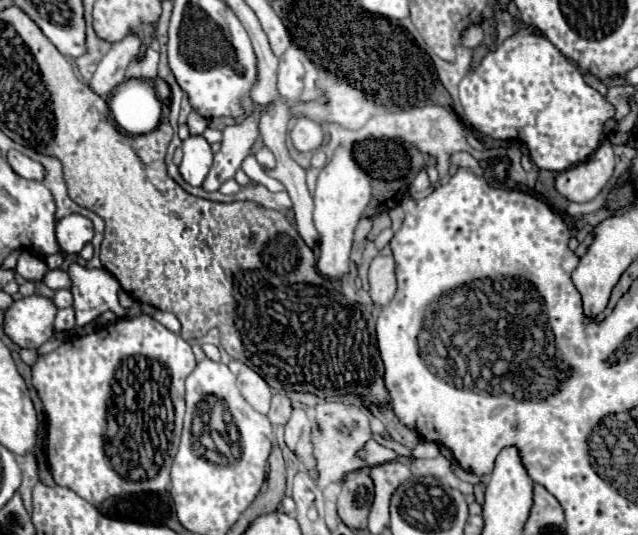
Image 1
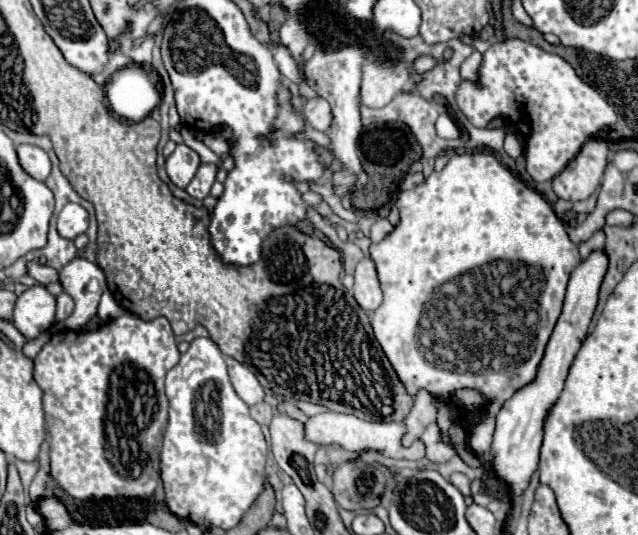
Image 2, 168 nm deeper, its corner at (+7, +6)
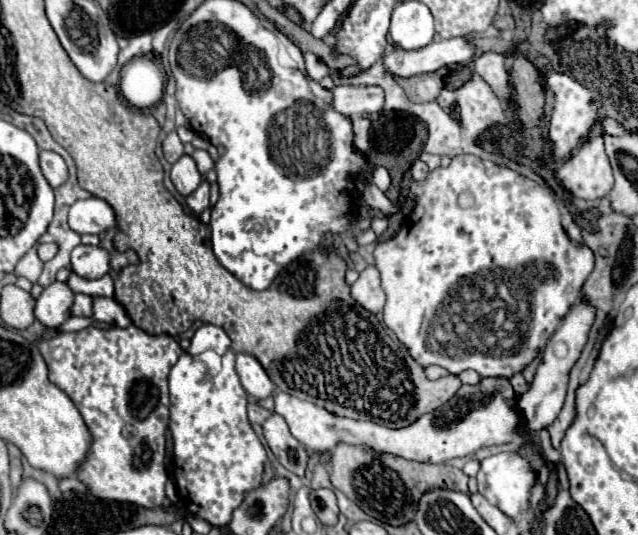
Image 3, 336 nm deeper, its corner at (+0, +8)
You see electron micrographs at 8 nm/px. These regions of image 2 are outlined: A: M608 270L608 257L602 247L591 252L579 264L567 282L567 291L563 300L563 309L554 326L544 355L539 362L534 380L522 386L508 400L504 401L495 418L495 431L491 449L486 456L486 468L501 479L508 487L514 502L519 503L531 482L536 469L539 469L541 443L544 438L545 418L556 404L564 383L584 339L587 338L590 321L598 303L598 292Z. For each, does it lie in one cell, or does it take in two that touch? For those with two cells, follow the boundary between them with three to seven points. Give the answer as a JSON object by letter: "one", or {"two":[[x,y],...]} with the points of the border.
{"A":"one"}

